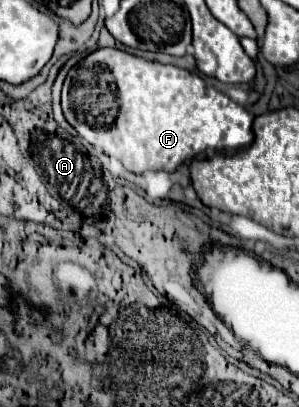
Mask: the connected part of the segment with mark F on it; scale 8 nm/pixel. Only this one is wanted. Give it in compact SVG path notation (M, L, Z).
M99 48L69 70L63 84L61 104L67 122L79 132L79 136L89 144L103 148L105 154L121 160L121 164L133 174L143 174L145 170L175 172L177 166L193 160L205 150L239 150L251 146L255 138L255 116L245 106L239 106L229 96L207 86L197 74L171 64L149 62L115 48Z

